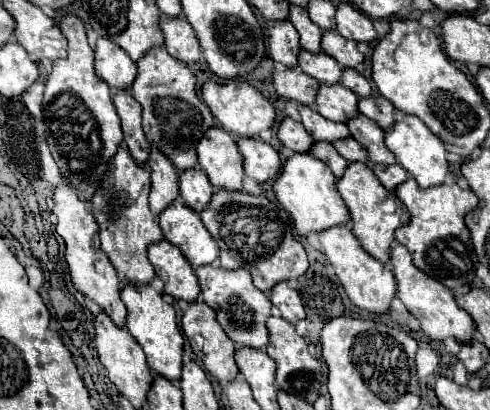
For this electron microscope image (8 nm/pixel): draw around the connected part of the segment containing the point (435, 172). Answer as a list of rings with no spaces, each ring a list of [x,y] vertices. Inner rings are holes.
[[[408,114],[404,120],[394,122],[392,128],[384,132],[384,142],[386,142],[386,148],[396,156],[396,162],[400,162],[416,178],[420,188],[438,186],[446,180],[446,174],[450,172],[448,160],[446,160],[446,150],[442,146],[440,138],[434,136],[416,116]]]

